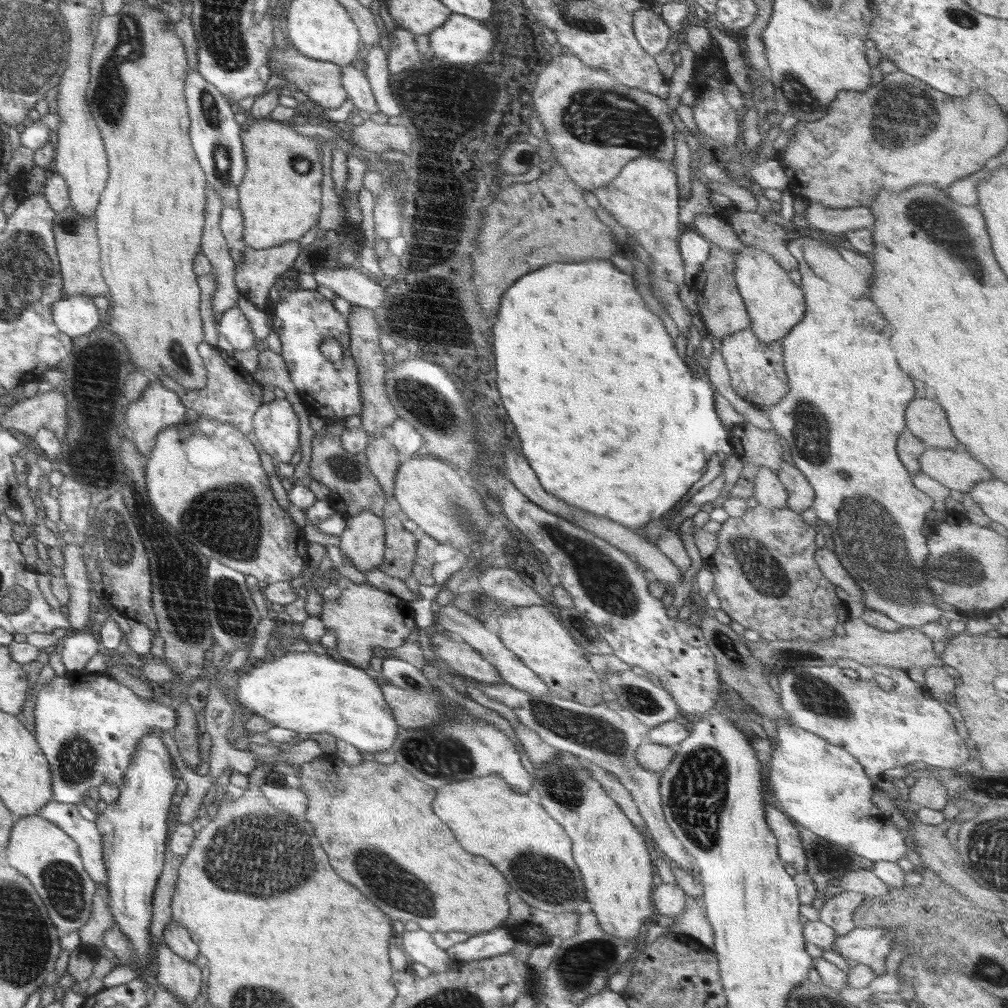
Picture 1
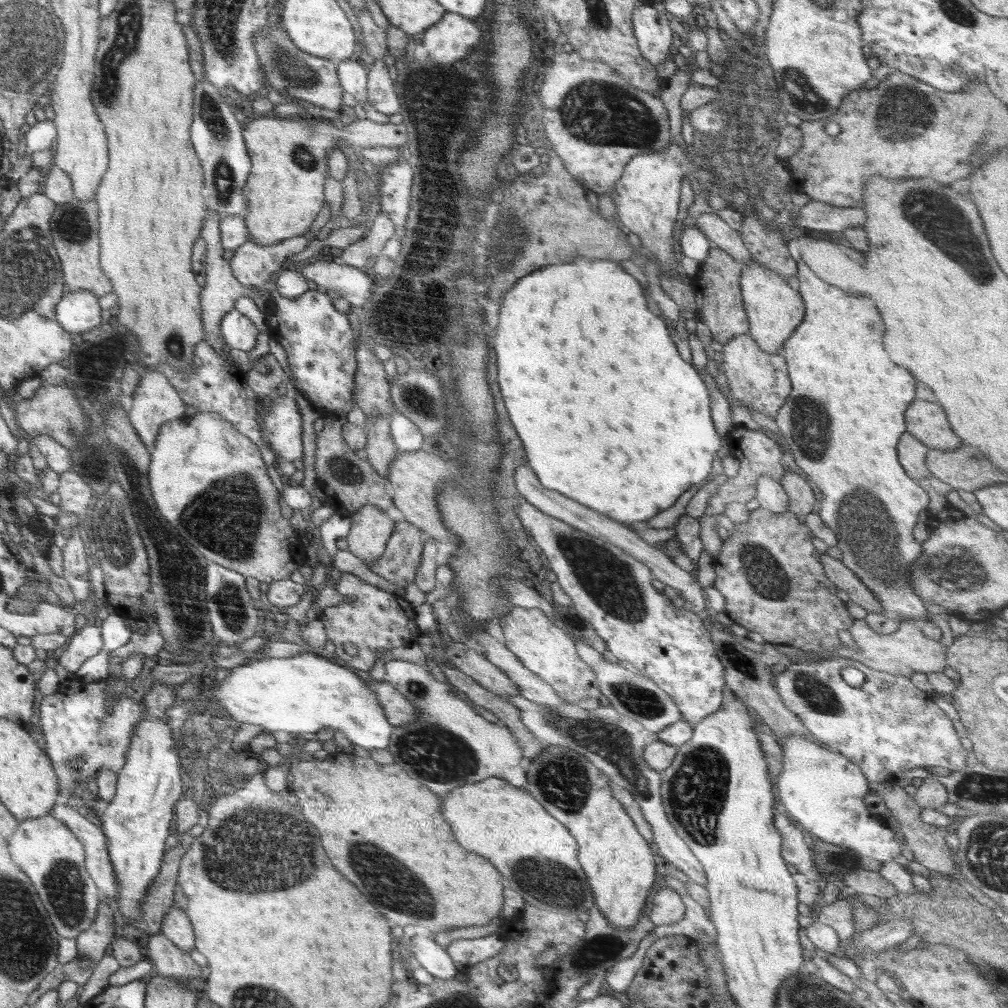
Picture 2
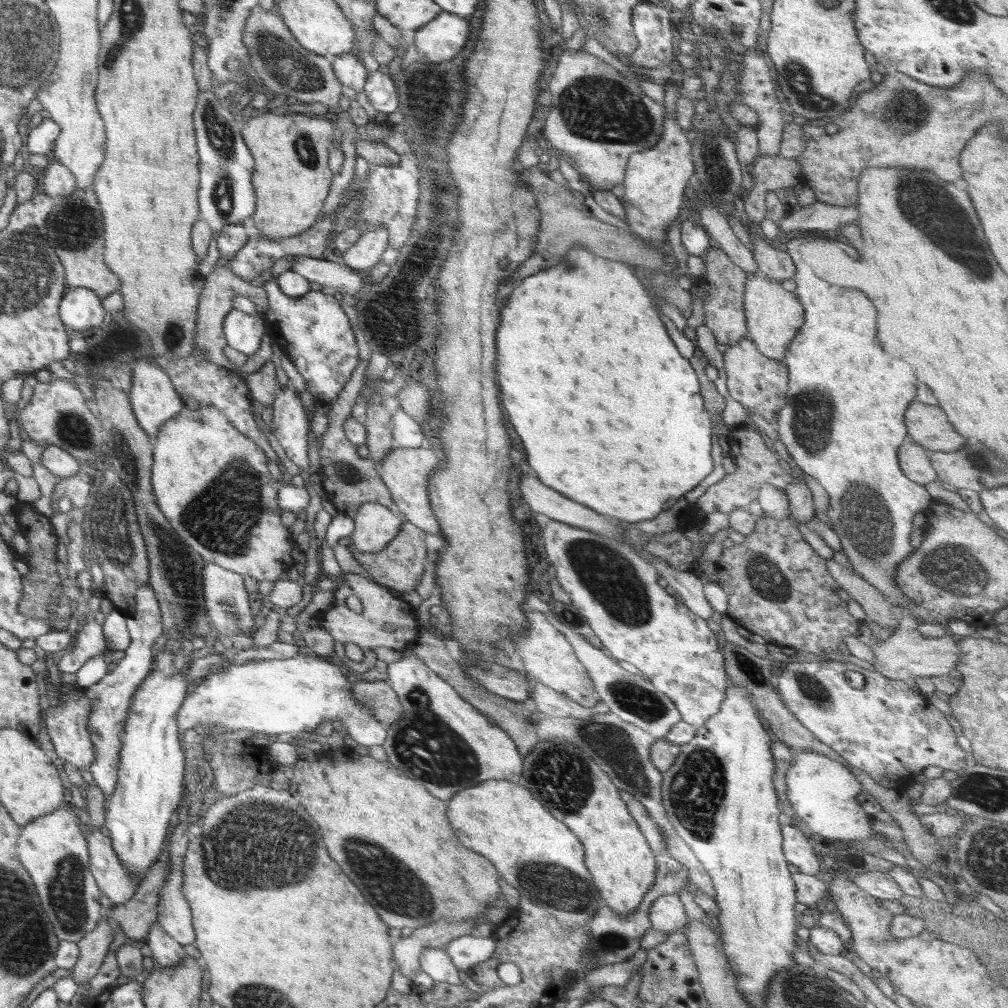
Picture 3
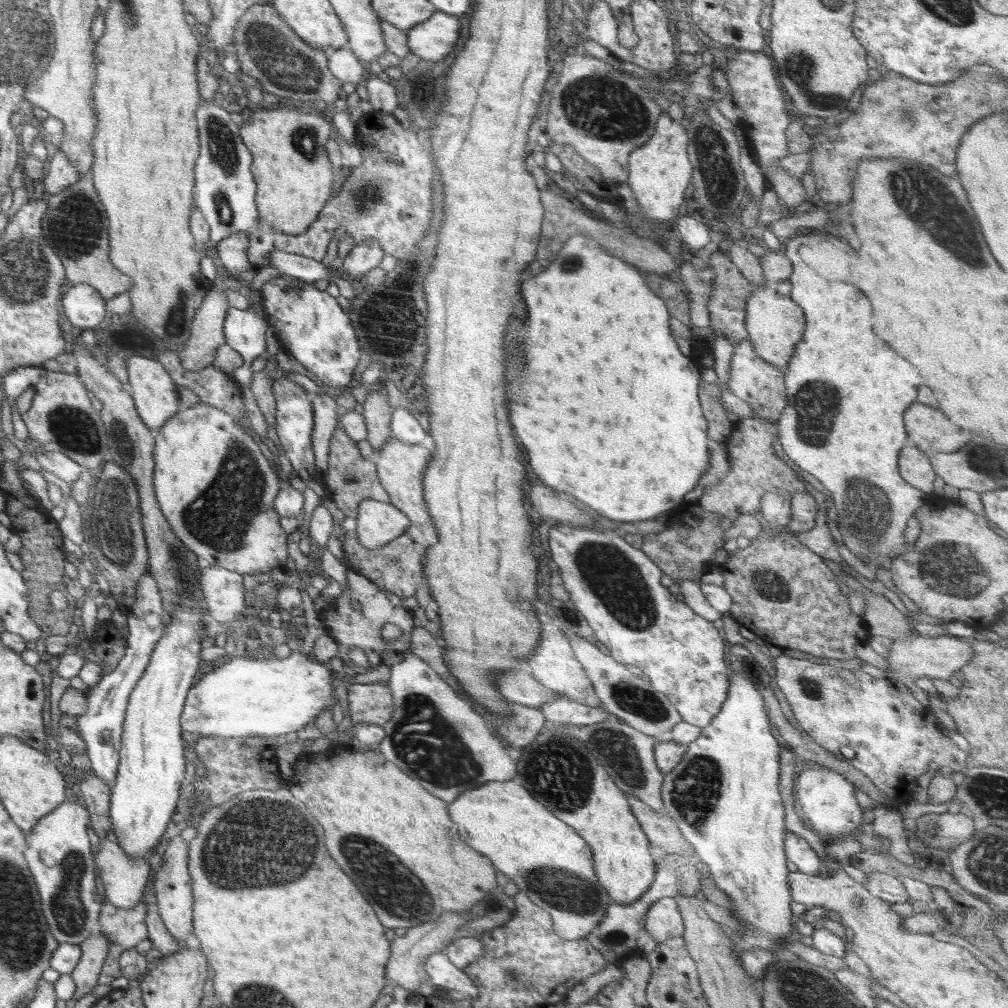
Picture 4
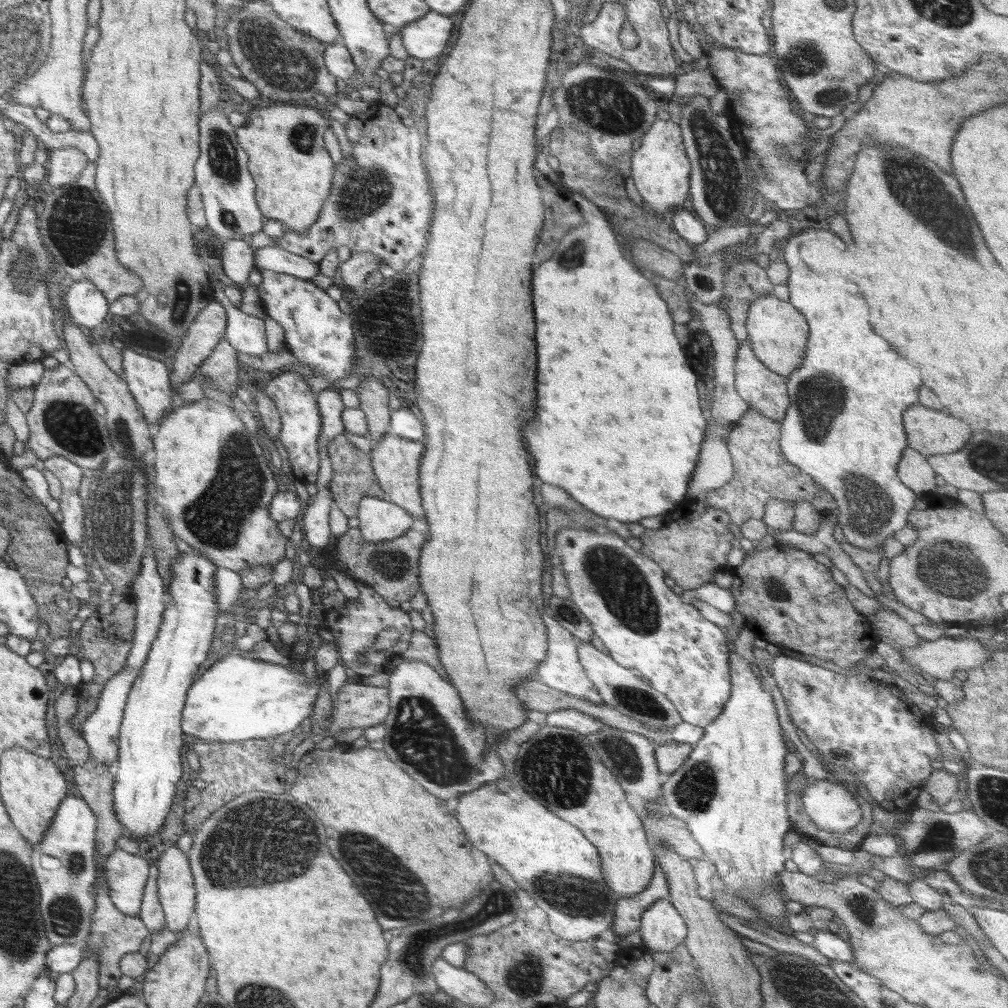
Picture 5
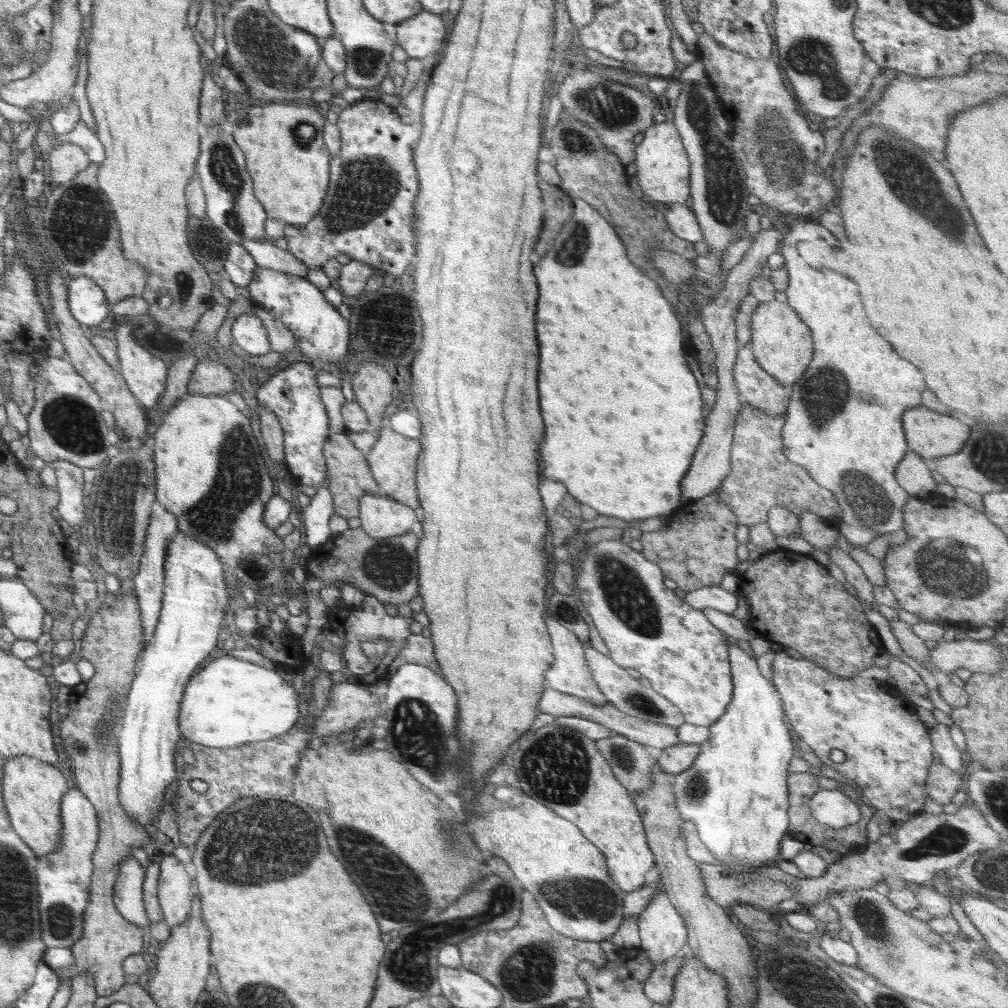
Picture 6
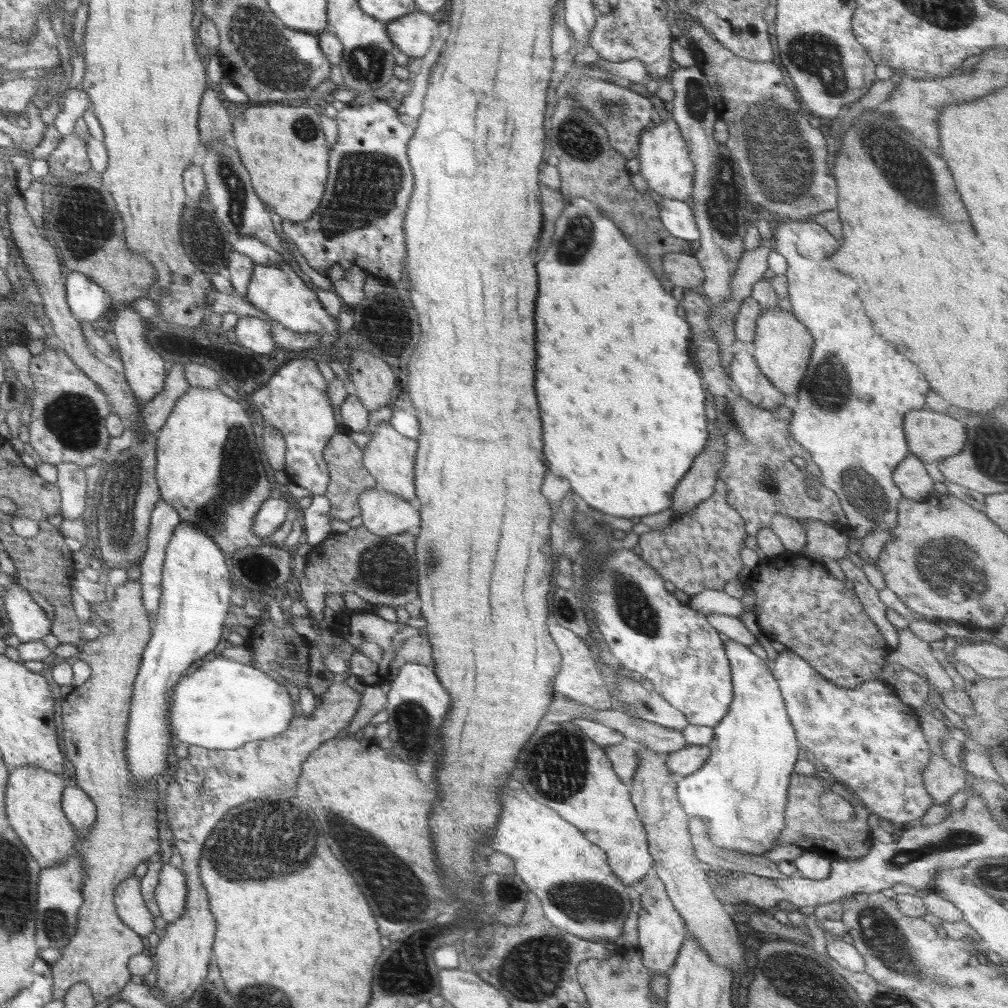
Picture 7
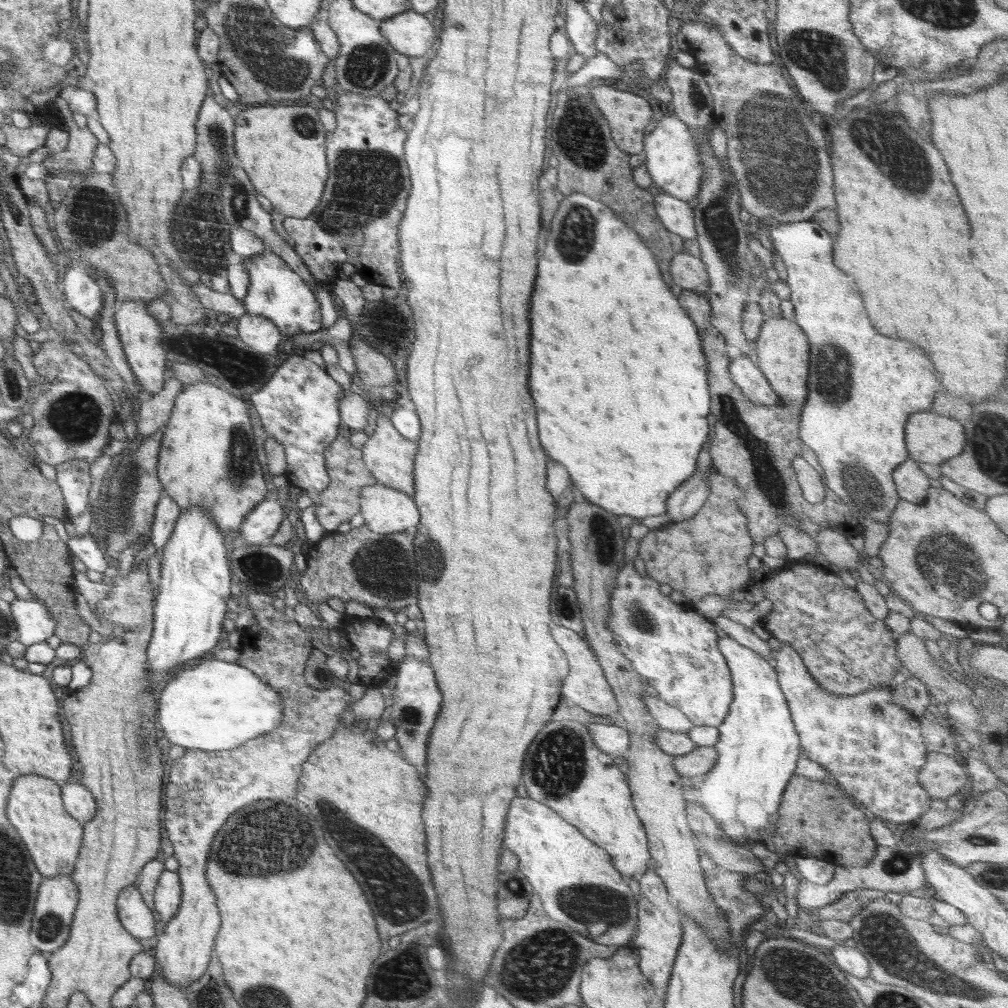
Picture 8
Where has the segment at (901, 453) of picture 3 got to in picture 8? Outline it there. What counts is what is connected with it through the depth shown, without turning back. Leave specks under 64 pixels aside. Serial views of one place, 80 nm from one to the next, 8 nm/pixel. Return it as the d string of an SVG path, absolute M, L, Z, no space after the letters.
M908 458L901 462L891 475L900 499L914 503L925 501L931 487L930 480L914 459Z

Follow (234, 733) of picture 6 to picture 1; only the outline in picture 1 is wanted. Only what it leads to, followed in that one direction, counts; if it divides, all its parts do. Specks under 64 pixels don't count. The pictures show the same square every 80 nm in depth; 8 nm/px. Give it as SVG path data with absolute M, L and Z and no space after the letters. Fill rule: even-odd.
M308 650L268 657L237 674L235 698L238 705L262 716L274 727L304 736L330 733L352 744L358 751L391 750L401 729L386 704L381 685L364 669L346 663L330 652ZM83 670L67 671L64 676L57 676L46 685L39 686L34 708L36 739L43 748L44 755L51 762L52 792L56 802L78 804L87 797L91 788L98 788L102 782L116 784L124 782L128 765L131 764L140 741L152 732L170 732L176 727L175 706L156 704L156 699L146 702L138 698L130 688L118 684L111 676L93 674Z

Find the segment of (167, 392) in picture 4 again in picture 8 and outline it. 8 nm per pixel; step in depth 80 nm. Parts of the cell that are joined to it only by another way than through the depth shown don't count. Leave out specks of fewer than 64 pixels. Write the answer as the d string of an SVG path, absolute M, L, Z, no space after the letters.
M128 301L115 312L115 322L118 324L119 338L122 340L123 349L126 351L127 361L131 365L131 372L139 383L140 390L146 395L155 395L162 391L164 385L164 372L166 372L166 356L160 346L162 336L161 324L154 320L148 310L146 301Z

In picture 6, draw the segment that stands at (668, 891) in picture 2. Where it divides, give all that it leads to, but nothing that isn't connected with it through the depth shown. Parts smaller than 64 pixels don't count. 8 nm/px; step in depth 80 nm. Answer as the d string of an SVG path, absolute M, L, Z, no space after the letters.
M664 889L654 894L647 907L640 912L637 921L641 940L640 947L654 965L672 958L678 951L686 950L687 928L684 919L672 906Z

